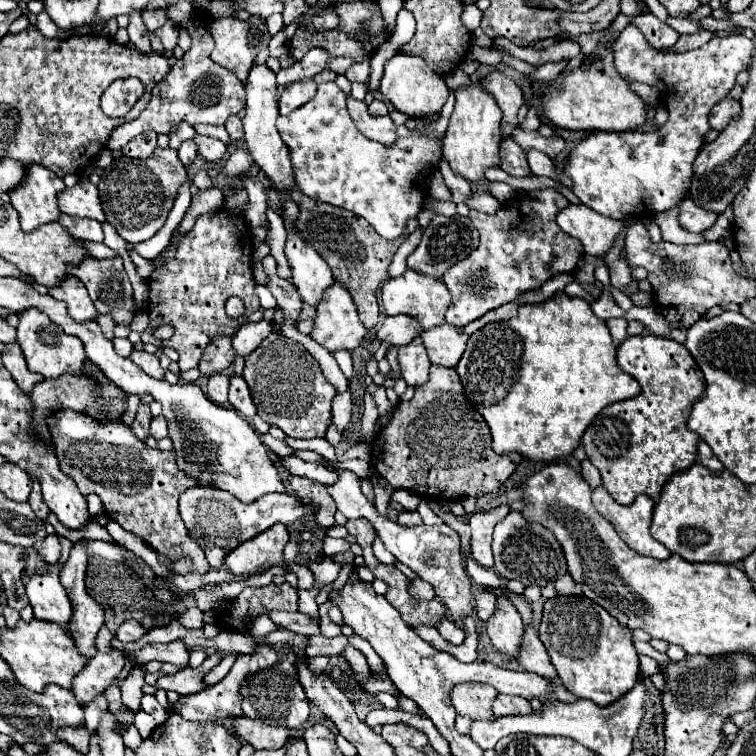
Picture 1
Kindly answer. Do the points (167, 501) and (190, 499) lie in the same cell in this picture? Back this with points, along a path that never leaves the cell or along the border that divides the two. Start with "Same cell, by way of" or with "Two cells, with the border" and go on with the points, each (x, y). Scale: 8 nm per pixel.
Two cells, with the border (201, 485), (190, 487), (180, 495), (179, 512), (188, 528), (190, 537), (197, 540), (198, 545), (204, 549), (206, 559), (211, 568)

